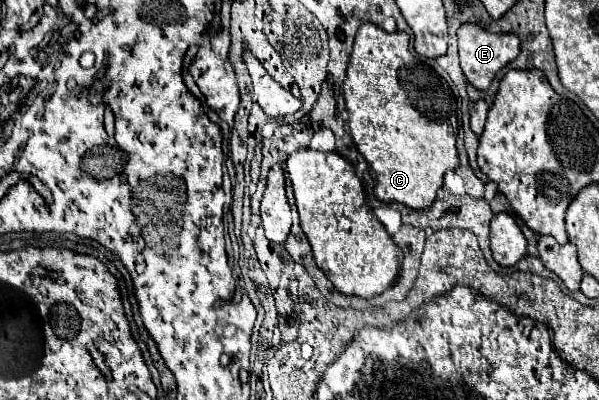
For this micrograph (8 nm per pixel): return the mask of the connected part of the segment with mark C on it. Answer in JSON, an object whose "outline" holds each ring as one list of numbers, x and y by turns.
{"outline":[[364,23,364,27,358,29,350,55,348,75,344,81,344,99,348,109,350,135,356,143,356,149,364,155,370,169,376,173,376,197,380,201,398,201,406,207,412,207,414,211,430,207,442,189,444,173,460,165,456,149,456,97,448,81,428,63,418,61,418,57,410,53,410,39,406,33,386,33,378,25]]}

